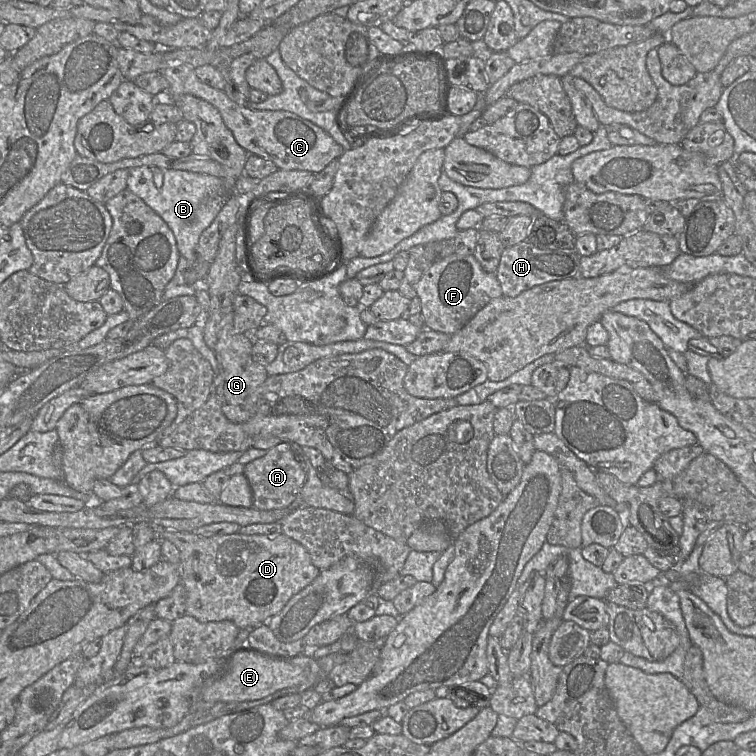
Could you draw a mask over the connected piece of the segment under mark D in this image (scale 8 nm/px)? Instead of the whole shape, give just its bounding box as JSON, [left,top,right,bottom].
[156,528,320,629]

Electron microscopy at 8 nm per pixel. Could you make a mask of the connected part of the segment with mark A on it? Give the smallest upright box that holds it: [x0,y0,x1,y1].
[243,443,306,510]

